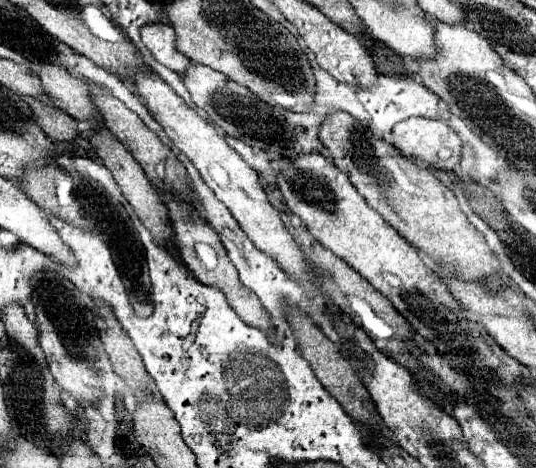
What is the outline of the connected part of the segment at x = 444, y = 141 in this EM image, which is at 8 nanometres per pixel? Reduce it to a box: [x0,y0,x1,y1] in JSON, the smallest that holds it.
[393,116,463,170]

